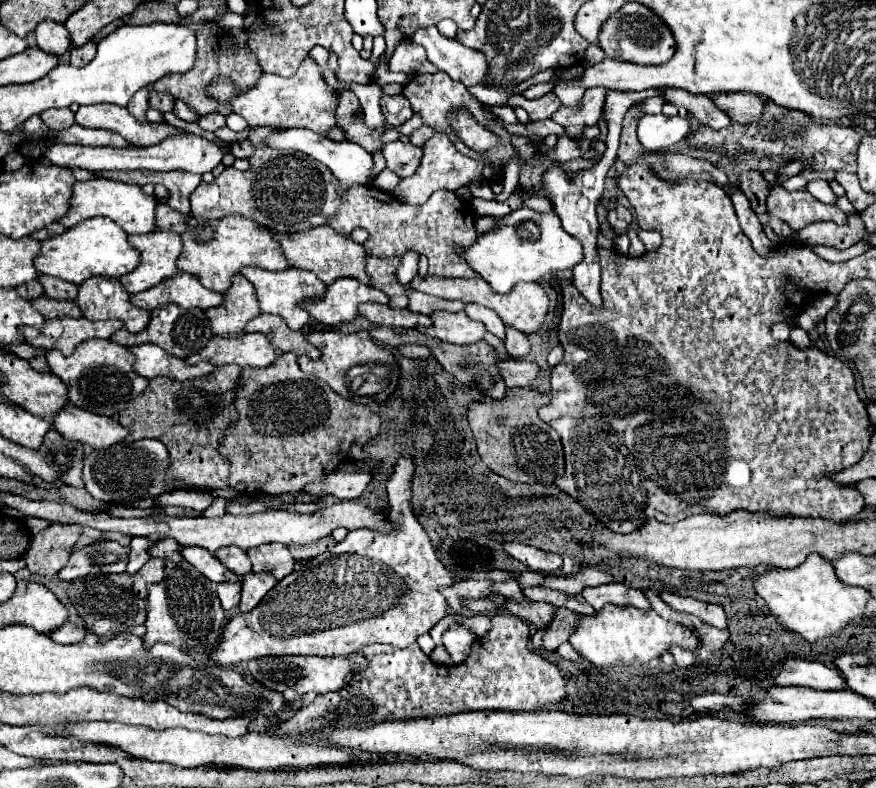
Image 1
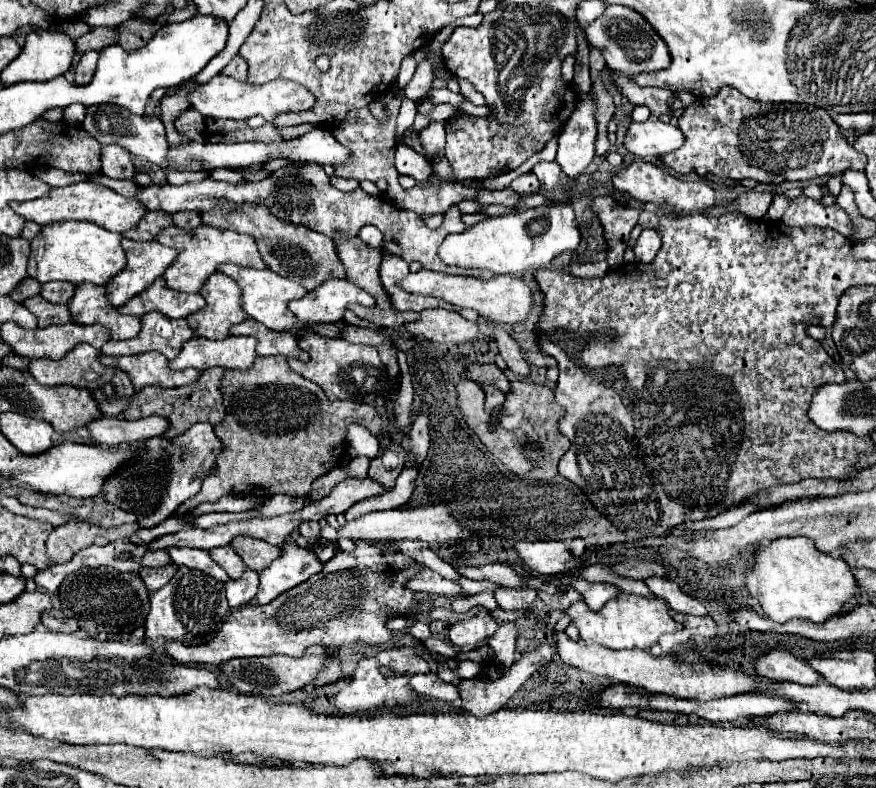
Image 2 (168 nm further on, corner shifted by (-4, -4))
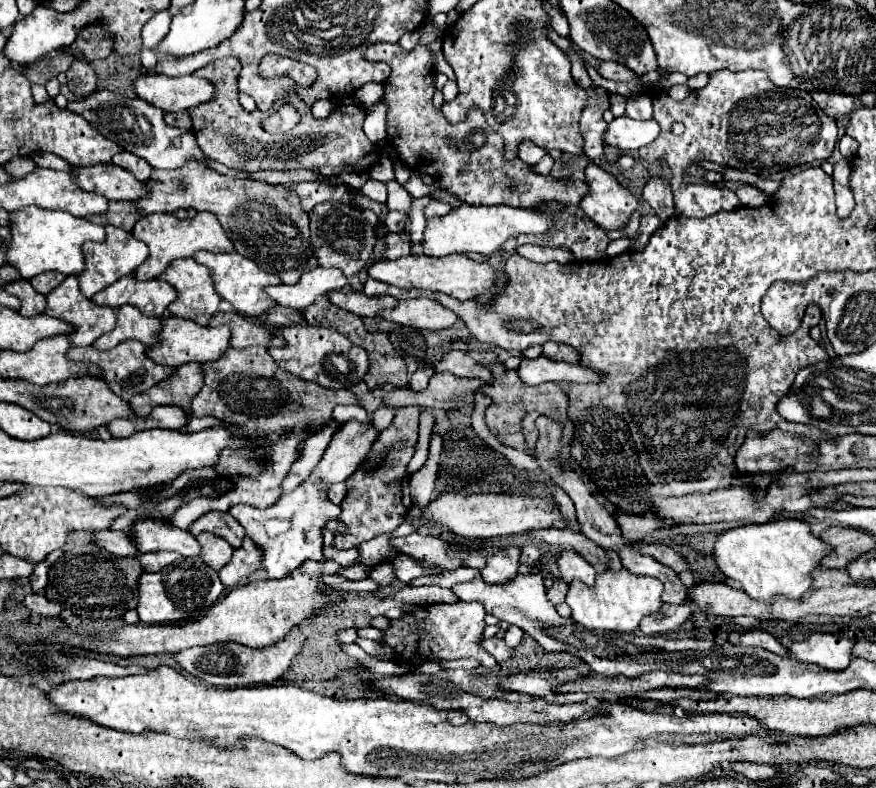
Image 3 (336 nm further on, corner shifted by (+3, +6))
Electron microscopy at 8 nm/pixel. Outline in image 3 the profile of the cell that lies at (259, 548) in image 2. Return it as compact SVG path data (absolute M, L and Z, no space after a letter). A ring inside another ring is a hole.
M215 510L199 516L189 526L189 532L193 536L197 536L201 532L213 532L215 536L225 538L233 548L239 548L241 542L243 542L243 536L245 536L243 526L239 526L239 522L235 518L231 518L231 514L227 514L227 512L215 512Z

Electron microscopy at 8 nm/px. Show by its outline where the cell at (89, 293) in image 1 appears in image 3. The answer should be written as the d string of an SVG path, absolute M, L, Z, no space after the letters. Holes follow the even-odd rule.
M67 276L61 286L57 286L49 296L47 296L47 306L43 310L47 316L59 318L67 324L73 326L73 332L69 334L71 346L91 346L99 336L111 332L115 328L115 310L107 306L97 306L89 298L85 298L77 286L77 276Z

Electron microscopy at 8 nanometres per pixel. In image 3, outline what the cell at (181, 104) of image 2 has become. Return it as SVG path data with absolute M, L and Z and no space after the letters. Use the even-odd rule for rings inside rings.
M195 160L185 162L179 170L153 170L145 184L149 194L135 200L141 214L175 212L179 208L217 214L237 254L251 258L265 272L279 274L285 284L295 284L303 272L317 268L317 258L309 240L309 216L301 210L299 196L291 194L285 186L223 176Z

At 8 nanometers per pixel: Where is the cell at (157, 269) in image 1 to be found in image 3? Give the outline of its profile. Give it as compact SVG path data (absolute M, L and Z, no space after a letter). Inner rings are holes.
M105 226L105 240L103 242L85 242L83 244L83 254L85 254L85 270L77 274L79 278L79 288L85 298L91 298L95 292L103 290L105 286L117 282L119 278L131 274L147 256L149 250L143 242L135 240L129 232L119 230L115 226Z

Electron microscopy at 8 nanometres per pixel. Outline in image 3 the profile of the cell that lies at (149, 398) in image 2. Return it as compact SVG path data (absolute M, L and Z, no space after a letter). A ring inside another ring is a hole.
M189 362L175 368L175 374L171 374L171 378L165 378L163 382L155 384L151 390L135 394L129 400L129 404L137 416L147 416L155 406L161 404L181 406L185 412L189 412L191 398L201 390L201 386L203 386L201 364Z

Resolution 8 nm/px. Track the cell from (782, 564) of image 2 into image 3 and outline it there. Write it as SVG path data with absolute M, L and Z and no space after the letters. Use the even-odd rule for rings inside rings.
M775 518L767 524L749 524L725 530L713 548L719 570L741 584L747 596L761 602L771 602L775 594L801 598L811 586L811 572L831 548L821 538L811 534L807 522L793 518Z

